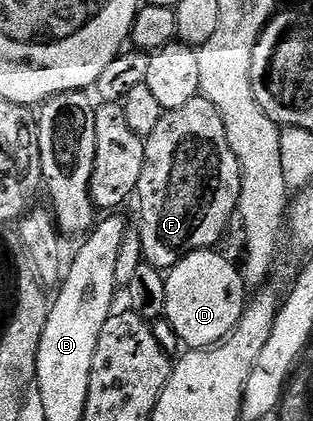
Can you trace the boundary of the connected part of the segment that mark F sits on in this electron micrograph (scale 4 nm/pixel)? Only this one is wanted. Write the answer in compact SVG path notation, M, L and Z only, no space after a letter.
M201 96L188 100L175 110L167 110L162 115L156 132L145 138L146 163L140 176L136 191L136 203L142 213L142 256L145 265L155 266L158 270L169 272L182 258L187 258L197 250L212 250L226 234L226 225L230 217L235 217L240 192L242 191L242 173L236 160L236 152L228 144L228 132L224 120L212 104L212 100Z

